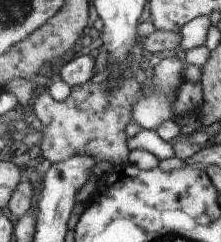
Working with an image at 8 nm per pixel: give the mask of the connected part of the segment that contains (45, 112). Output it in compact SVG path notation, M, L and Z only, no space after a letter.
M135 66L122 72L111 90L102 82L71 85L69 95L62 101L55 101L47 92L52 82L60 80L59 75L54 74L48 79L45 86L32 97L32 109L42 125L40 131L44 135L38 142L42 157L55 164L74 154L88 152L94 155L96 162L111 161L114 165L126 162L129 151L125 144L127 137L124 127L131 120L131 105L143 91L142 84L136 82L132 70L135 70Z

